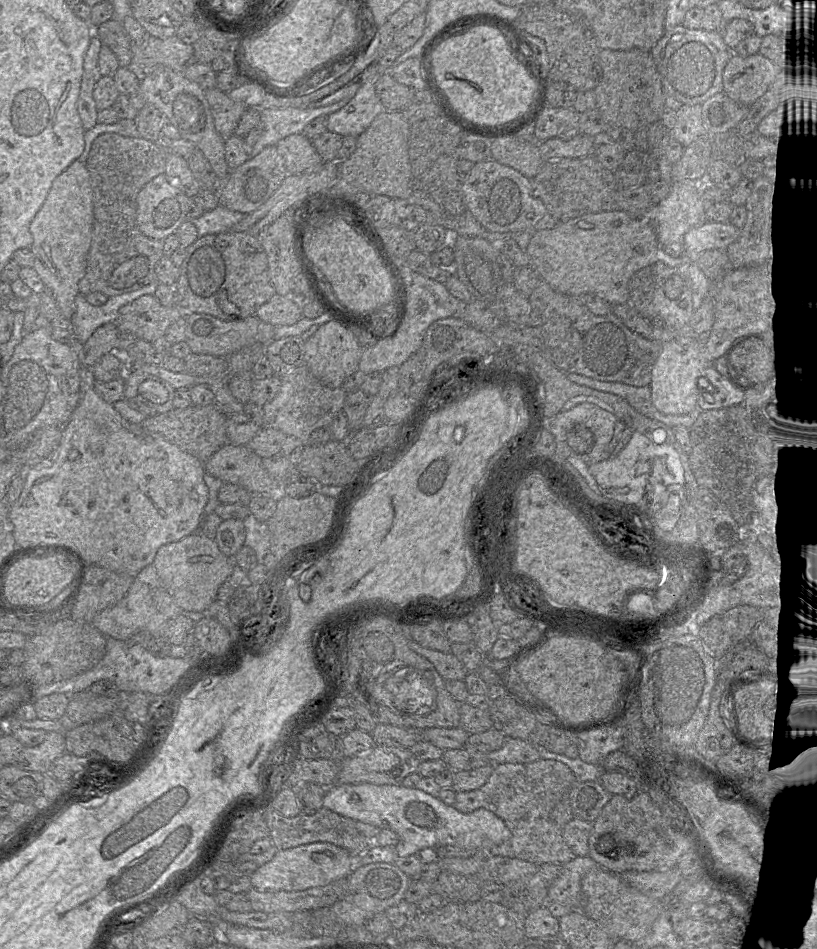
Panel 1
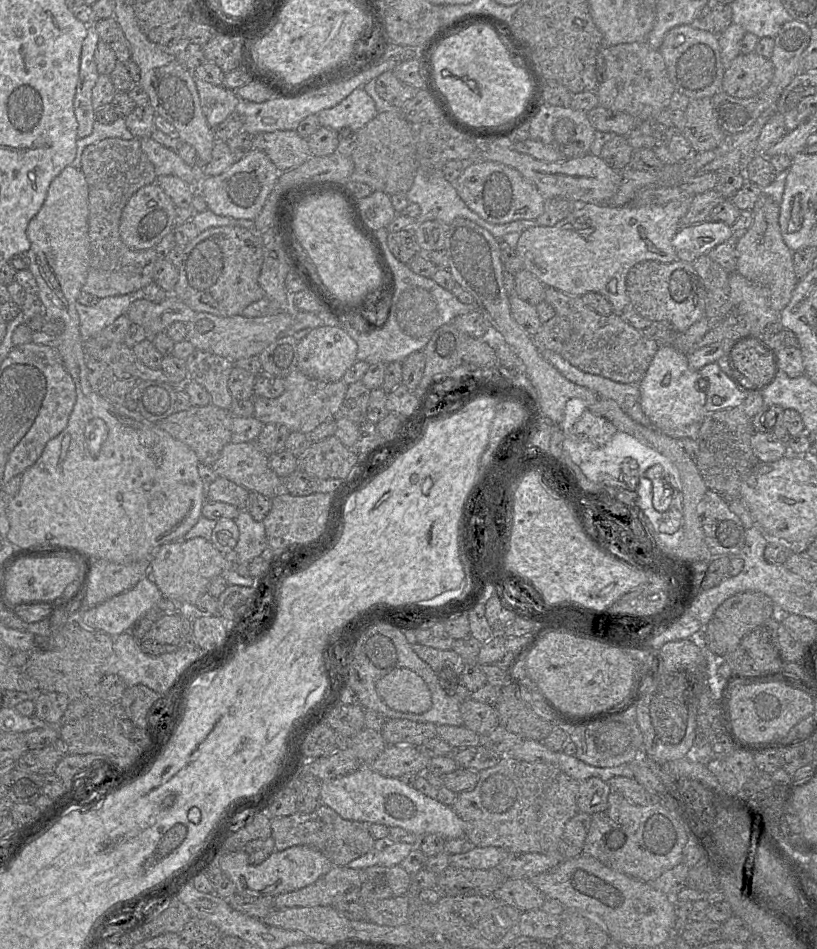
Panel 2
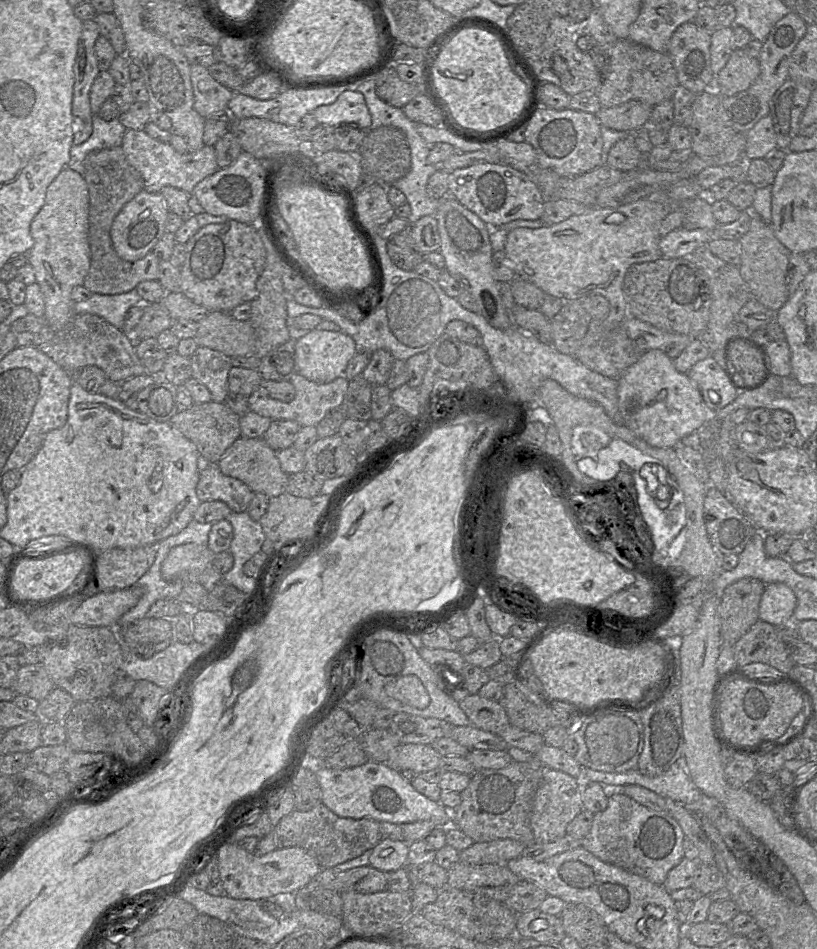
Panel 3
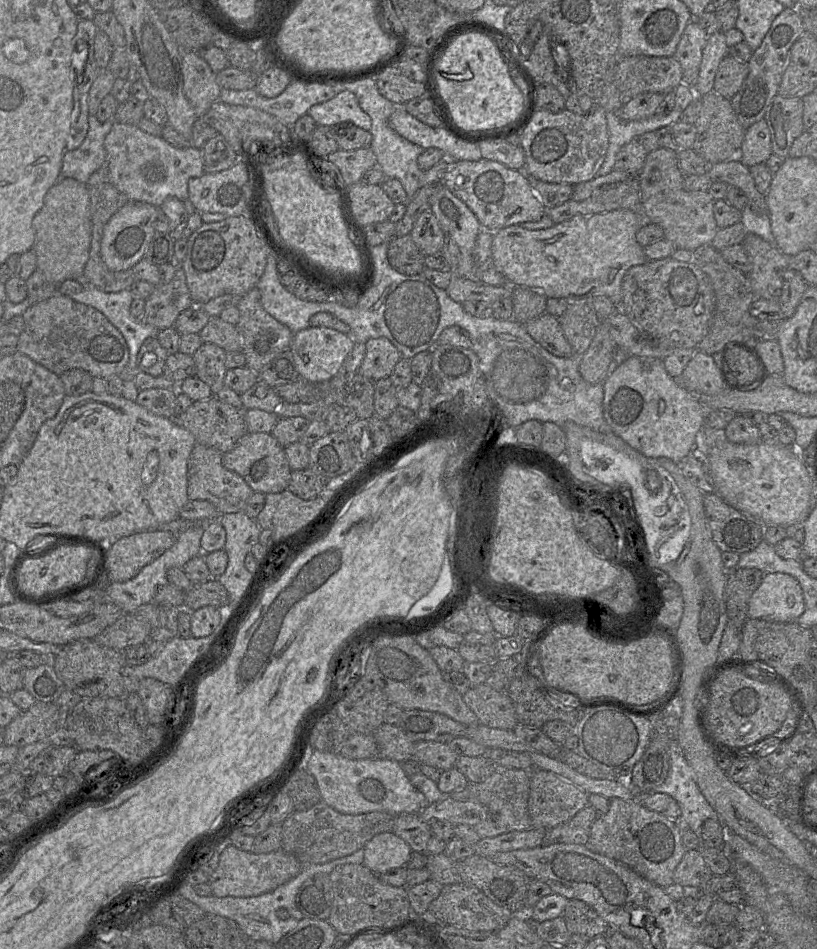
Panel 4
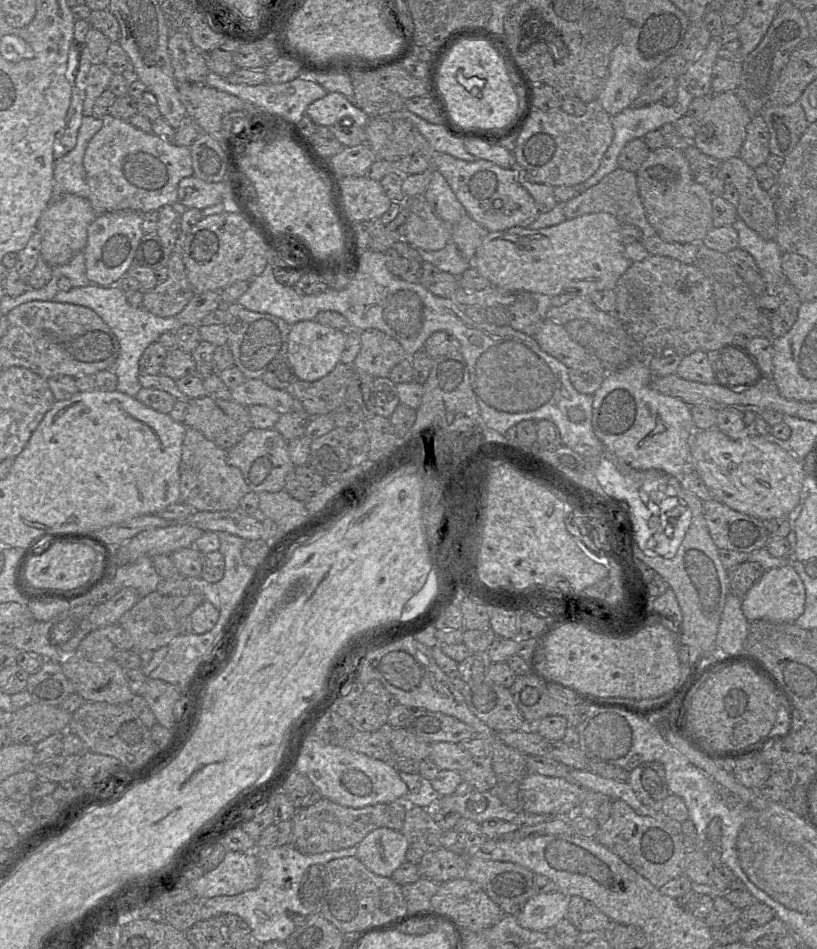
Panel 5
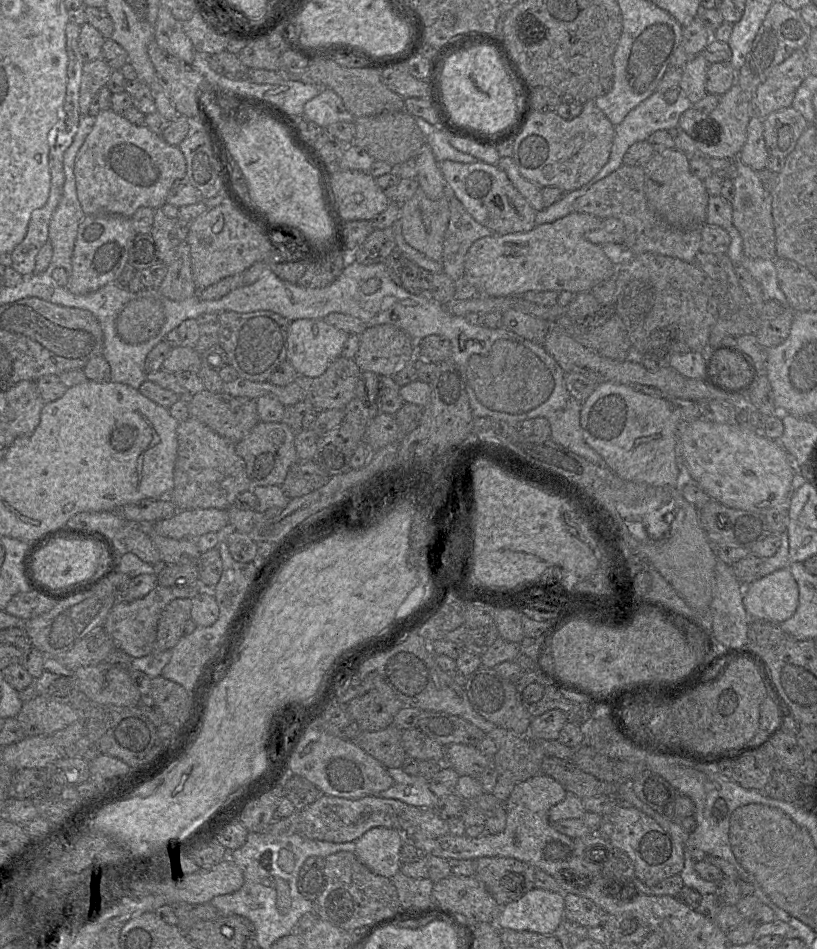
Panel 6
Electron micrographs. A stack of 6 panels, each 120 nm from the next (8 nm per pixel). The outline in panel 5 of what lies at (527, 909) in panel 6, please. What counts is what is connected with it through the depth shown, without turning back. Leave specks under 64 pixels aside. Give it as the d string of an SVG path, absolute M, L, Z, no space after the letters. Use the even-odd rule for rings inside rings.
M558 891L534 894L517 913L518 923L523 928L546 932L566 918L570 897Z

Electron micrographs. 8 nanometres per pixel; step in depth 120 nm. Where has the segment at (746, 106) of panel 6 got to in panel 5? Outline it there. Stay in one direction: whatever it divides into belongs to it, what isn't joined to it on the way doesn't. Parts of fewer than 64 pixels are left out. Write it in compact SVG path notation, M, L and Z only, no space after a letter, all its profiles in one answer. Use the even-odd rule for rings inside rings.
M735 91L713 94L710 107L700 121L700 128L693 141L690 141L701 152L717 158L727 160L739 155L745 141L747 127L752 120L752 115L745 108Z

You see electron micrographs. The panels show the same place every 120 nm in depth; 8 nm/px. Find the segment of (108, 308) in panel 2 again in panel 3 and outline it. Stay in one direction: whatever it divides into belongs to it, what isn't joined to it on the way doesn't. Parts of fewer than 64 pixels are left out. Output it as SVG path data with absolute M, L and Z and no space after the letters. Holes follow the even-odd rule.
M135 289L114 295L92 293L89 299L74 303L74 312L97 315L122 330L127 311L140 304L142 299Z

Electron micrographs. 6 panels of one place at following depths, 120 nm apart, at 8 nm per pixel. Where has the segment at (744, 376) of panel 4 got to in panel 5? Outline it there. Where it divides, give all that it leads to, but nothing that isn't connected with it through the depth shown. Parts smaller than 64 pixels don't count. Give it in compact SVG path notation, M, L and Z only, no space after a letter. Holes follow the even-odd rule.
M732 347L725 350L716 360L720 381L731 386L751 383L758 375L758 368L746 350Z

